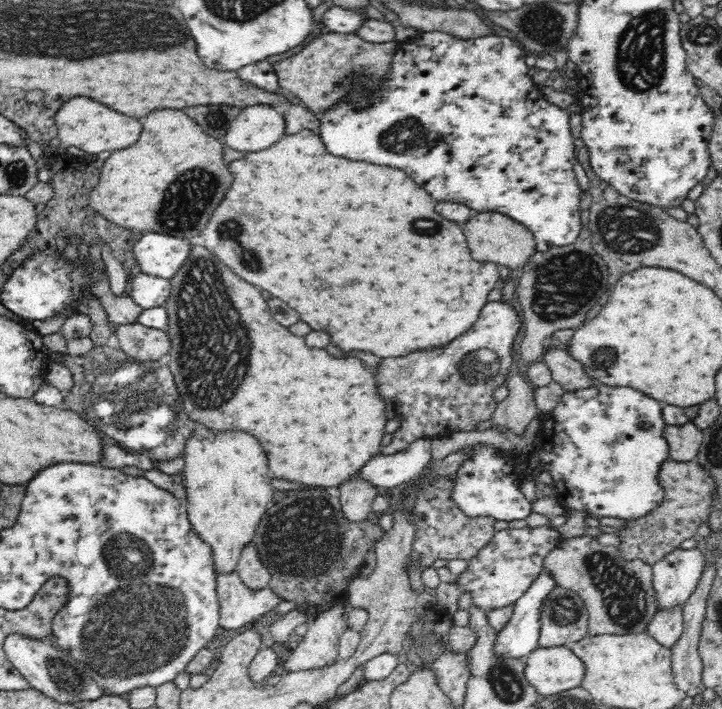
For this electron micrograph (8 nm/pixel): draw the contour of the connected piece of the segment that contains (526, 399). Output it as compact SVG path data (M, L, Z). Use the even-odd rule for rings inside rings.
M526 376L506 377L505 385L508 387L508 397L497 405L489 420L478 424L476 431L484 432L499 425L516 435L522 435L532 419L539 416L534 392L536 386Z

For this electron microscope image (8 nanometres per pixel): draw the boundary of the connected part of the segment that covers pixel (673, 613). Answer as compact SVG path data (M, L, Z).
M676 605L671 609L657 611L650 621L646 632L653 636L660 645L673 647L673 644L683 633L684 617L682 616L683 606Z

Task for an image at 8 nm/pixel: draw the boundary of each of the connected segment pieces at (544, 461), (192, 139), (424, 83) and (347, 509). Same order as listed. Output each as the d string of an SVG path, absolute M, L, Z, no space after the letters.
M595 384L590 388L581 388L575 391L568 391L562 396L560 403L549 415L542 419L541 430L538 434L533 448L538 452L540 465L543 472L550 473L553 484L550 492L566 508L576 512L586 512L585 520L589 523L596 523L600 518L622 518L622 520L638 520L648 516L652 510L656 510L664 500L664 489L660 485L659 473L664 462L669 461L668 442L664 439L664 428L667 426L663 420L662 404L654 398L648 398L646 394L638 390L632 390L630 386L613 387L602 384Z
M154 110L144 118L142 126L142 136L134 146L113 151L102 158L98 186L91 190L88 204L108 221L133 231L176 235L185 239L199 235L234 182L234 176L224 162L222 140L208 136L182 110Z
M419 32L409 42L399 43L392 59L392 70L388 74L388 82L380 90L374 92L372 100L366 106L355 106L350 102L338 102L319 115L320 128L318 133L324 140L328 152L336 156L344 156L350 160L368 160L372 164L380 166L392 166L404 170L416 184L420 184L425 192L436 201L448 201L462 203L472 211L496 211L524 224L532 232L536 246L536 252L546 252L552 248L572 246L580 232L580 195L581 189L574 173L574 164L577 156L574 154L574 138L570 129L570 112L559 106L549 103L539 86L528 75L528 65L525 58L527 52L522 50L513 39L499 35L481 35L480 38L462 39L456 38L444 32Z
M356 478L340 486L340 502L346 519L354 522L371 517L372 502L378 496L378 487L364 478Z

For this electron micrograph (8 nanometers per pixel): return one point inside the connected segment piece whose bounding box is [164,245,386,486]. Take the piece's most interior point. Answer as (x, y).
(236, 369)

